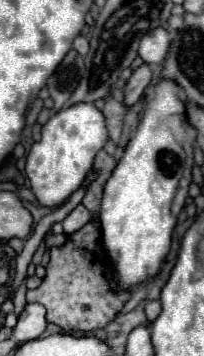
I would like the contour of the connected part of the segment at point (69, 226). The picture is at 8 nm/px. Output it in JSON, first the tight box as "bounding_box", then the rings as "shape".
{"bounding_box":[63,205,91,235],"shape":[[[77,205],[77,207],[63,219],[65,233],[71,235],[71,233],[79,231],[85,223],[89,223],[89,219],[91,219],[91,213],[85,209],[85,205]]]}

